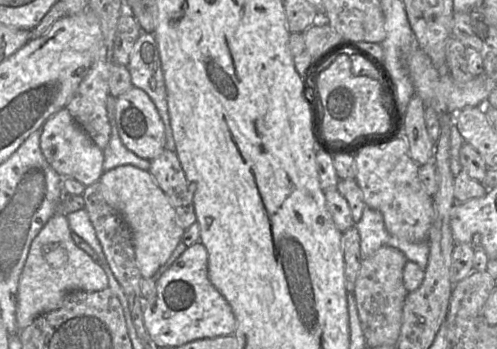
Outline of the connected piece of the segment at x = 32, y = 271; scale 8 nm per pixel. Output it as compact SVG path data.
M60 208L31 243L17 292L16 322L19 331L38 316L60 308L65 297L73 291L94 292L109 287L102 267L74 243L67 214Z

